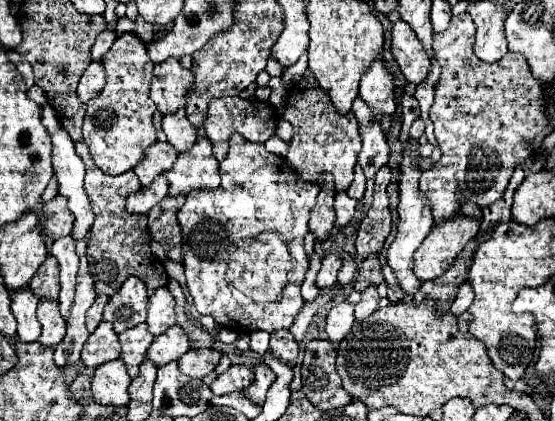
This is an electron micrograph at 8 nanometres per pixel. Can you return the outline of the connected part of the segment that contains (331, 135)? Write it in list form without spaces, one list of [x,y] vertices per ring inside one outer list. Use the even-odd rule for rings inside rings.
[[[306,69],[304,77],[296,87],[290,87],[286,107],[282,113],[282,119],[288,121],[294,127],[294,137],[290,141],[290,151],[286,155],[286,161],[294,171],[300,173],[305,181],[314,181],[323,173],[334,177],[334,191],[342,193],[348,189],[354,177],[354,165],[362,147],[362,139],[358,133],[358,121],[354,113],[340,115],[336,107],[332,105],[326,91],[322,91],[312,75],[310,69]]]

